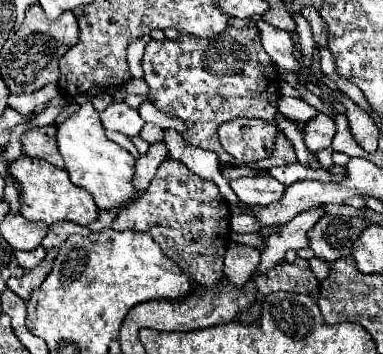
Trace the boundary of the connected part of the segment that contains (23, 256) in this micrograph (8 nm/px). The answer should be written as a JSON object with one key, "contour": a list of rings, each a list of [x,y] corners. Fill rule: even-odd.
{"contour":[[[36,247],[32,251],[16,251],[16,261],[20,261],[20,267],[28,271],[28,269],[36,267],[44,259],[44,255],[46,255],[44,247]]]}

